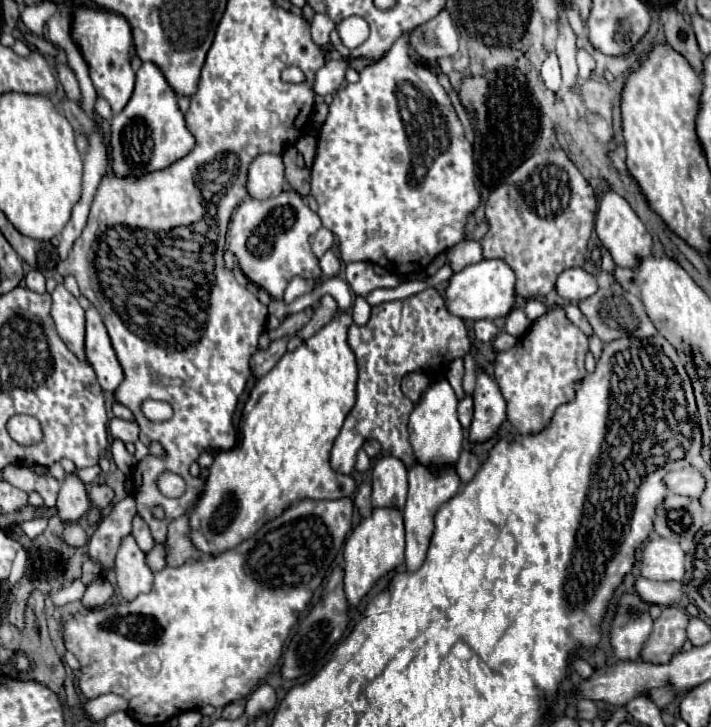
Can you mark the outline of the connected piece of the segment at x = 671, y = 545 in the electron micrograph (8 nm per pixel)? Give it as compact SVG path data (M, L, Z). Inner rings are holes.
M655 536L643 544L639 570L649 580L683 580L685 552L673 540Z

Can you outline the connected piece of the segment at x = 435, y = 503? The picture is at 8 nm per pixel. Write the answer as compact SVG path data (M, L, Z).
M415 464L409 470L409 494L407 494L407 504L403 510L403 522L405 522L405 564L409 572L415 572L417 568L421 568L423 560L425 560L425 552L429 548L429 540L433 534L433 516L437 514L437 510L451 500L459 490L459 476L455 474L453 468L445 470L443 474L433 474L431 470L427 470L421 464Z

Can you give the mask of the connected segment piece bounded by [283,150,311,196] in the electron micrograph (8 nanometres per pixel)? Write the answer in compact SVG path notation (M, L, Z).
M287 150L283 154L285 158L285 178L287 182L293 186L293 190L297 190L301 196L307 196L309 194L309 180L311 180L311 174L309 174L309 168L301 168L297 166L295 158L297 158L297 152L295 150Z

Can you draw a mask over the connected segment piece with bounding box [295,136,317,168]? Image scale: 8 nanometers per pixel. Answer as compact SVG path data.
M303 136L297 144L297 150L305 156L305 164L311 168L313 164L313 158L315 158L315 148L317 148L317 140L313 136Z

